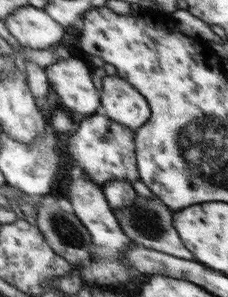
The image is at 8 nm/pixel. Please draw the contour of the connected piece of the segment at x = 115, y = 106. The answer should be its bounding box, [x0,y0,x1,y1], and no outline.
[102,74,152,132]

